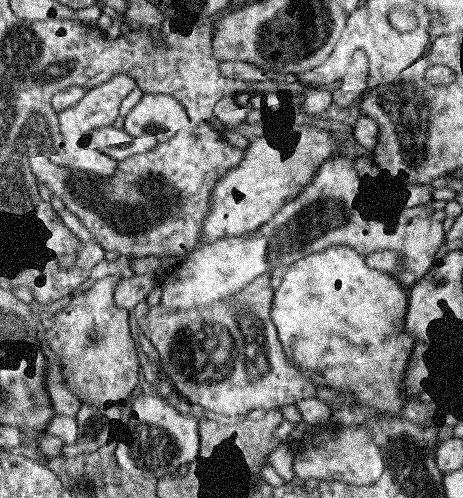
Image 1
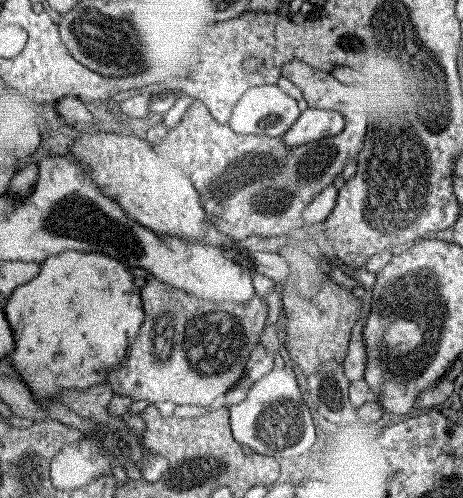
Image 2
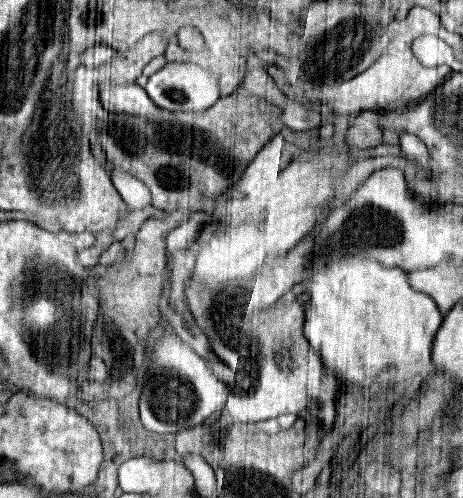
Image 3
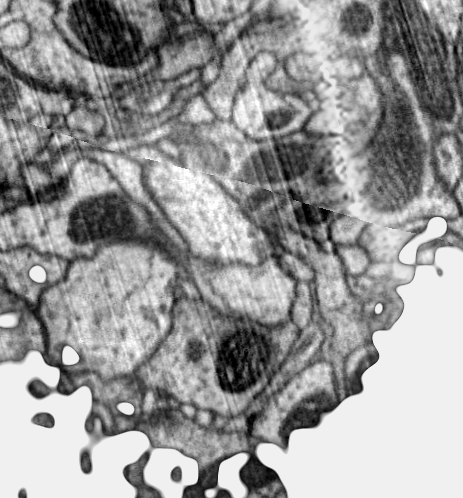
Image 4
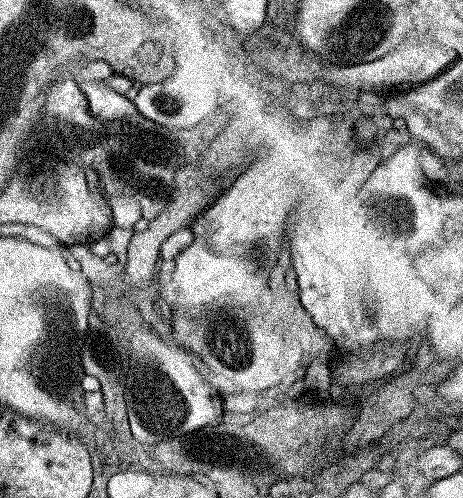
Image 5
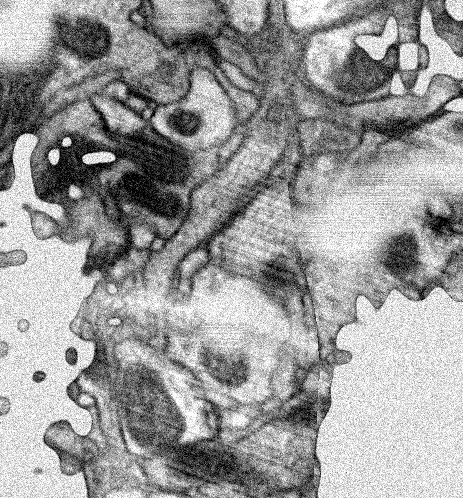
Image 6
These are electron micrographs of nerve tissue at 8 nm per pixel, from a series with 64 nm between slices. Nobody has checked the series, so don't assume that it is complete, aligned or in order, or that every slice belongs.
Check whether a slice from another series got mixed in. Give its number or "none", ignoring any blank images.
none

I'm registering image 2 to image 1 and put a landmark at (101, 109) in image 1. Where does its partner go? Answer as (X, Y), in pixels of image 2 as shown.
(321, 94)

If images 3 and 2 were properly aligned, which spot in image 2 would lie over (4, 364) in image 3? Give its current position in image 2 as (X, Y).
(449, 383)

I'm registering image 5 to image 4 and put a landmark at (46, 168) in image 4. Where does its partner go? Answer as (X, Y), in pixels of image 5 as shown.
(439, 163)

